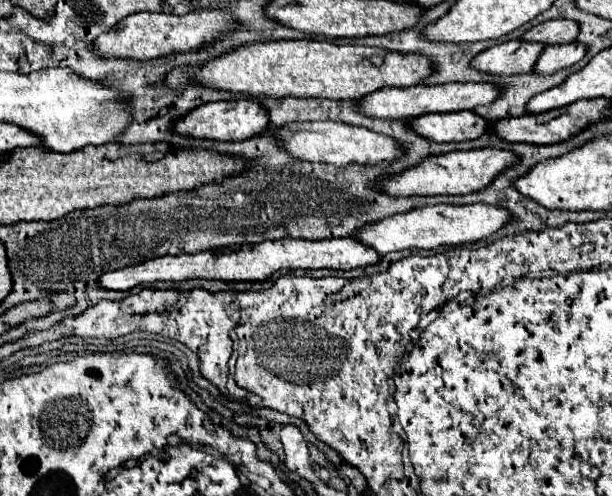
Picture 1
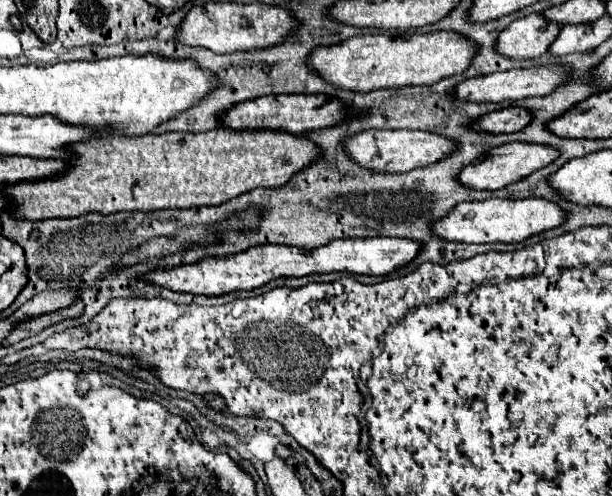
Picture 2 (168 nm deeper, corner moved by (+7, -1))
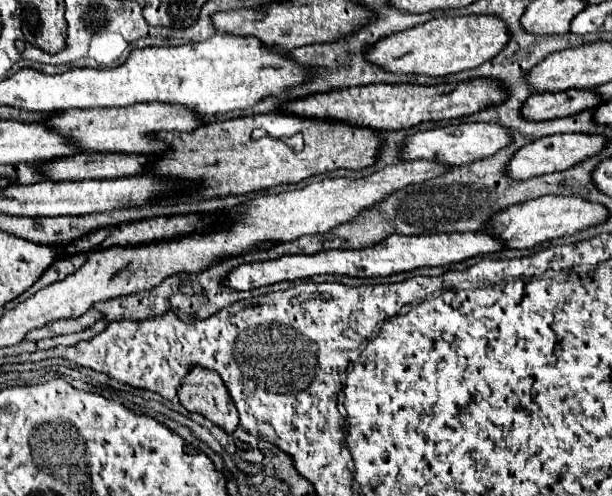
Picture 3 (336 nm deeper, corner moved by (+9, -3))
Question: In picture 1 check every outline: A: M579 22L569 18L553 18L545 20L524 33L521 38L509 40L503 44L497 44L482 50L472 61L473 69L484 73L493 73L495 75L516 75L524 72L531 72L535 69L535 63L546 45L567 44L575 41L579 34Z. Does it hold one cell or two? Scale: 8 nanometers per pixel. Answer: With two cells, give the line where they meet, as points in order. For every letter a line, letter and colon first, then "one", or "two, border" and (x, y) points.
A: two, border (521, 39), (542, 41), (546, 44)

